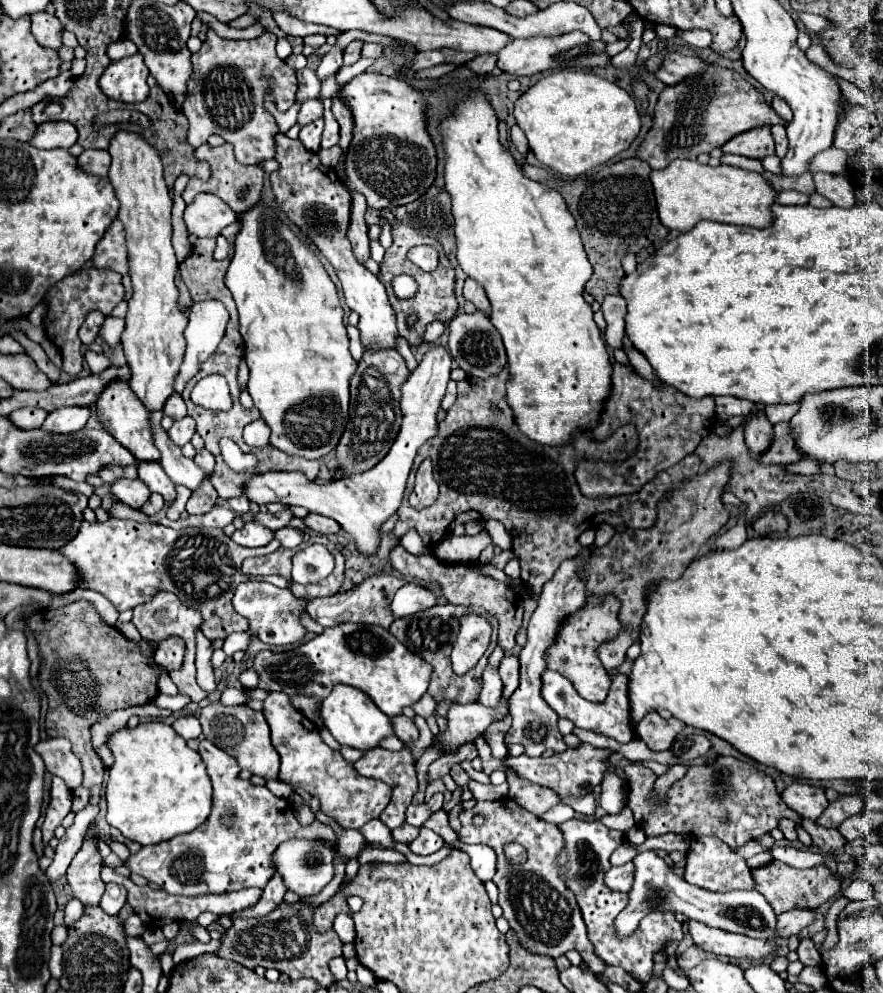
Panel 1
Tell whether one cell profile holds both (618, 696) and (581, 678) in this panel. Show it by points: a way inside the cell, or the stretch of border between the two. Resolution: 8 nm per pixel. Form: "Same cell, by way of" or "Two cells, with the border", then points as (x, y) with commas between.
Two cells, with the border (547, 669), (559, 672), (562, 676), (565, 676), (572, 682), (582, 698), (588, 699), (593, 703), (602, 703), (606, 699), (612, 683), (612, 672)

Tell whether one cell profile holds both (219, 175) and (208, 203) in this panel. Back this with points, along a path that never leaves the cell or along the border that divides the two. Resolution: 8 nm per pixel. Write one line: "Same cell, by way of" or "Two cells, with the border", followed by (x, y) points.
Two cells, with the border (188, 205), (195, 200), (198, 194), (215, 194), (239, 215)

